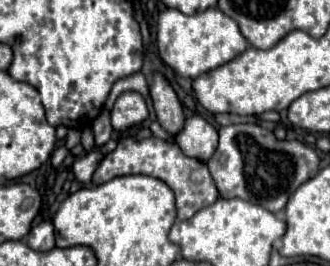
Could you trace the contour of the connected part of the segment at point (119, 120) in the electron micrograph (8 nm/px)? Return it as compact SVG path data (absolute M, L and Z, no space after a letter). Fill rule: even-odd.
M125 92L117 98L111 110L111 124L117 132L125 132L127 128L141 124L147 116L149 112L143 96L137 92Z

